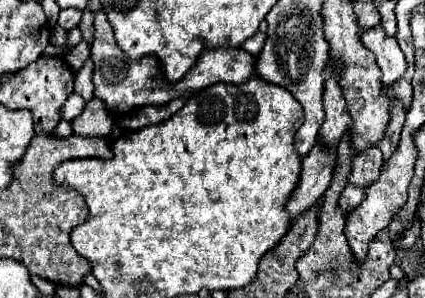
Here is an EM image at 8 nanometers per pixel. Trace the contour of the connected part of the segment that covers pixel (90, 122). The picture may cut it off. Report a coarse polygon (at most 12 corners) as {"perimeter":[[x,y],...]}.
{"perimeter":[[93,98],[72,119],[76,135],[110,137],[114,120]]}

